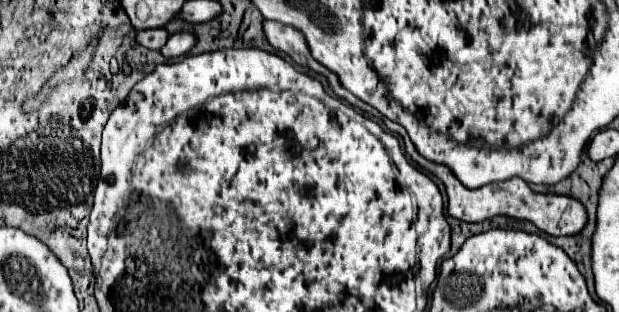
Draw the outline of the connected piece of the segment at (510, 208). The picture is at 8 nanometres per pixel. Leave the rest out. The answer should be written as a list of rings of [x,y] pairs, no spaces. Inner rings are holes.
[[[392,124],[392,132],[400,134],[404,140],[404,148],[410,154],[410,158],[426,168],[428,172],[432,172],[436,178],[440,178],[446,186],[446,194],[448,194],[448,214],[464,220],[464,222],[482,222],[494,216],[512,216],[512,218],[520,218],[520,220],[530,220],[534,222],[542,232],[552,234],[552,236],[572,236],[572,234],[580,234],[582,228],[588,224],[588,214],[582,202],[578,202],[576,198],[564,196],[564,194],[536,194],[528,188],[528,184],[522,178],[512,178],[506,182],[498,182],[498,184],[486,184],[478,190],[468,190],[464,184],[460,184],[460,180],[448,170],[448,166],[442,164],[434,164],[430,160],[426,160],[424,156],[418,154],[418,150],[412,146],[406,130],[400,124]]]

